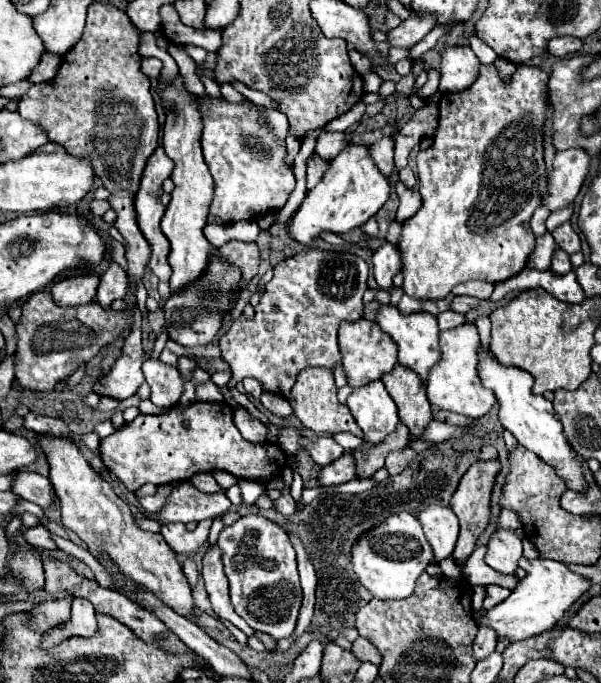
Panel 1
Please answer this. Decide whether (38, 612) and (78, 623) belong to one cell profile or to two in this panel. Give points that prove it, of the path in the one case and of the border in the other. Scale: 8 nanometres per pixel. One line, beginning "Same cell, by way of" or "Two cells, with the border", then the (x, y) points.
Two cells, with the border (62, 625), (65, 623), (66, 620), (70, 619), (71, 605), (72, 602), (75, 600), (75, 597)

